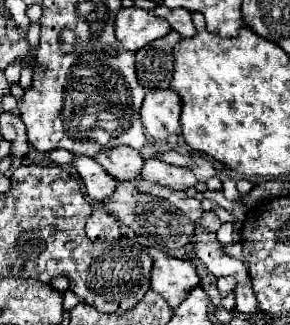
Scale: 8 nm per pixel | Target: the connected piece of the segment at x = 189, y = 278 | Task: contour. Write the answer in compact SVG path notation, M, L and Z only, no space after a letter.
M146 248L146 252L152 258L152 290L158 292L172 308L178 306L178 302L182 302L182 294L198 286L198 274L194 266L186 260L172 258L158 248Z

